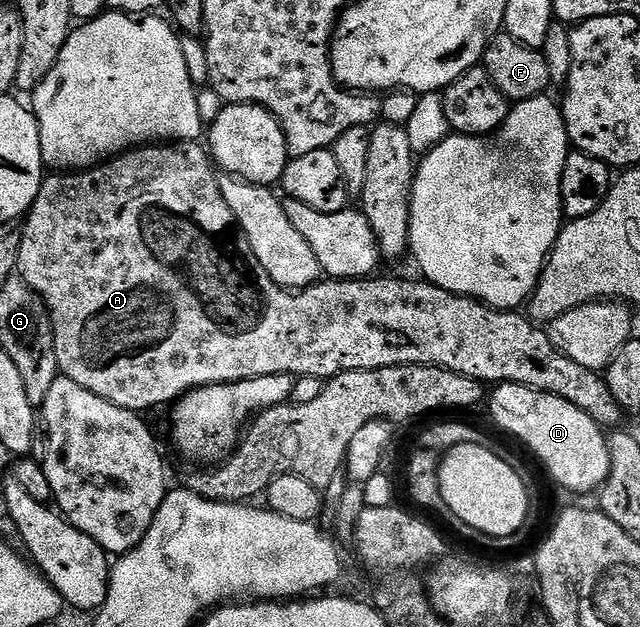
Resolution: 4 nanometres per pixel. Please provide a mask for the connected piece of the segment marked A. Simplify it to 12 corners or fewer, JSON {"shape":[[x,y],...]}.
{"shape":[[200,142],[46,174],[16,274],[128,411],[395,365],[622,426],[428,281],[275,285]]}

